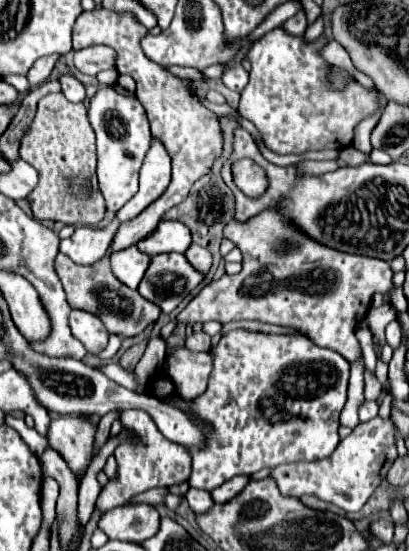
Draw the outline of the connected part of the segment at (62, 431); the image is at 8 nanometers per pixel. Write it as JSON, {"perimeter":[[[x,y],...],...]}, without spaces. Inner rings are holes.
{"perimeter":[[[63,416],[51,420],[49,446],[63,456],[75,476],[85,474],[95,450],[97,424],[85,416]]]}

